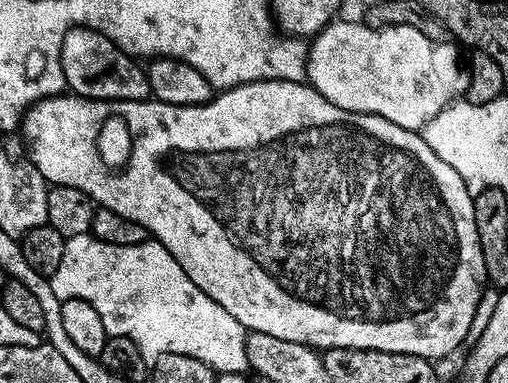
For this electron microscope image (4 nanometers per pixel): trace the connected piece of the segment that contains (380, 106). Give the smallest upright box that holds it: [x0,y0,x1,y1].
[306,19,468,131]

